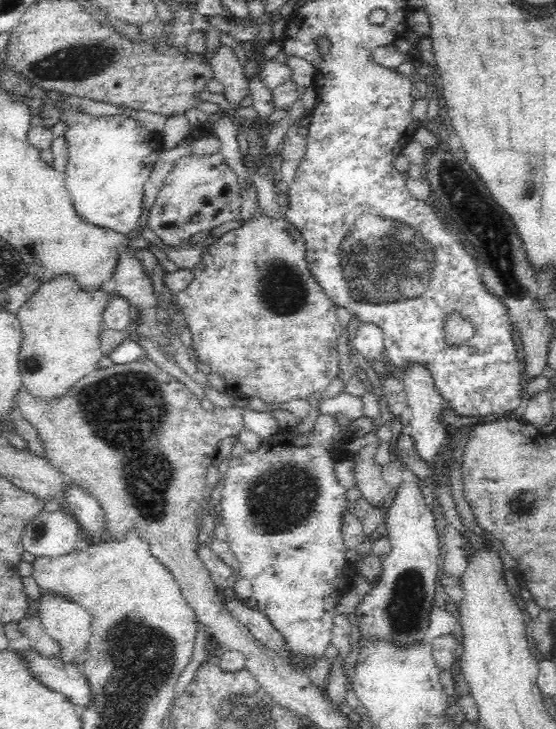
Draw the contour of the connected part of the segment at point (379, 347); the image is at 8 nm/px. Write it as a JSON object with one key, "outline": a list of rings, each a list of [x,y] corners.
{"outline":[[[360,321],[358,330],[354,332],[354,340],[352,340],[352,342],[358,352],[362,354],[368,362],[379,367],[382,365],[381,359],[385,354],[383,339],[382,329],[378,325],[368,321]]]}

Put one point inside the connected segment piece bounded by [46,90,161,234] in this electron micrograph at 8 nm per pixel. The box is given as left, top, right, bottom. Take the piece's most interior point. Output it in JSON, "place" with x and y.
{"place":[110,157]}

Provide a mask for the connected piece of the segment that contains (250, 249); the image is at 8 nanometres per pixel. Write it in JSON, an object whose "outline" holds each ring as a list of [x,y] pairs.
{"outline":[[[260,209],[250,220],[238,218],[236,223],[237,225],[233,229],[226,231],[222,236],[217,236],[212,244],[204,248],[200,260],[194,265],[194,268],[191,268],[192,282],[188,283],[184,290],[175,294],[176,306],[185,316],[186,326],[191,332],[193,348],[199,359],[210,366],[211,372],[217,372],[226,379],[226,386],[232,386],[248,397],[259,397],[264,402],[272,404],[284,404],[293,399],[314,402],[318,398],[318,394],[326,390],[326,387],[338,377],[339,361],[336,356],[336,348],[338,348],[341,328],[340,321],[335,315],[336,307],[323,292],[323,288],[316,282],[309,269],[305,259],[307,250],[304,237],[298,231],[298,227],[290,223],[286,216],[276,219]]]}

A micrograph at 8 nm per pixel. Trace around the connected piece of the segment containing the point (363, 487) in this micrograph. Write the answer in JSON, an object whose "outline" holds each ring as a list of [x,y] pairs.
{"outline":[[[372,443],[356,452],[352,470],[362,497],[373,508],[382,508],[384,498],[390,494],[391,488],[382,477],[382,465],[376,463],[376,448],[378,445]]]}

